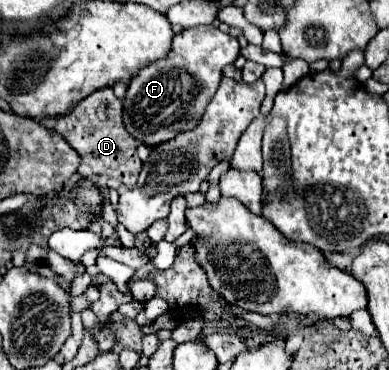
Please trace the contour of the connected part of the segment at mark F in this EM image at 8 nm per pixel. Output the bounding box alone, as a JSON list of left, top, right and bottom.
[123,25,239,145]

